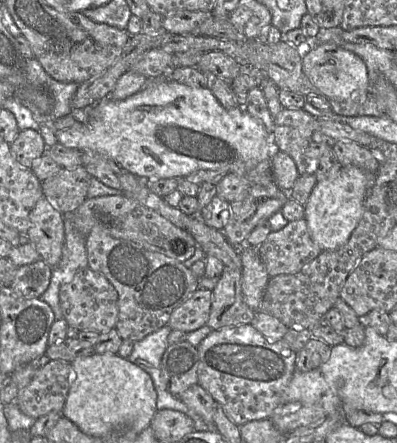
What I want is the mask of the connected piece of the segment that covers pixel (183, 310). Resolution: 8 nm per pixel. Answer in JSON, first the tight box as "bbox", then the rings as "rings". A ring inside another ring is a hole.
{"bbox":[168,288,212,333],"rings":[[[198,288],[171,314],[168,326],[171,330],[191,333],[207,324],[212,302],[212,291]]]}

